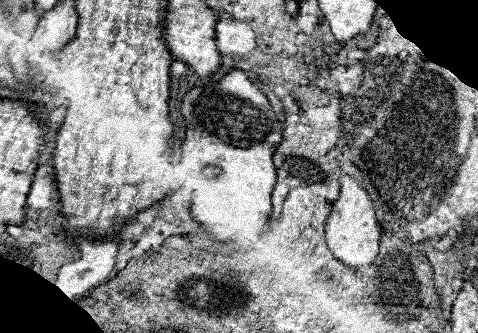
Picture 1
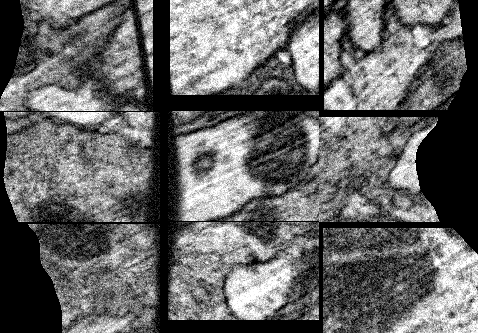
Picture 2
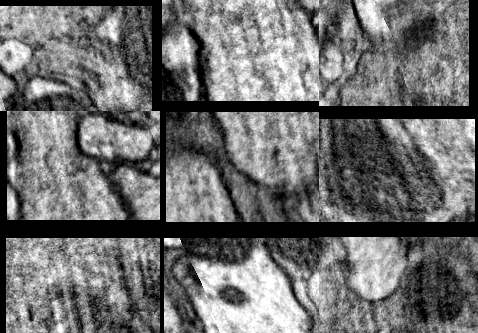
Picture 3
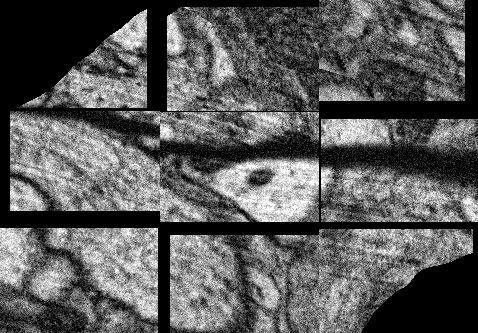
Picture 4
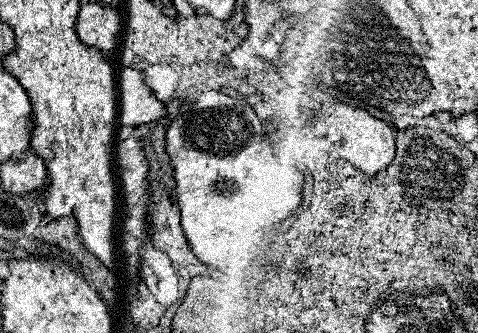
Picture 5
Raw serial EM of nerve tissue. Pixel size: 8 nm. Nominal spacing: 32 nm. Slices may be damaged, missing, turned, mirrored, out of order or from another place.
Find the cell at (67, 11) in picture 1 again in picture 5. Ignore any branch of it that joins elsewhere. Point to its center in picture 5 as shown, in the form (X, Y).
(25, 175)

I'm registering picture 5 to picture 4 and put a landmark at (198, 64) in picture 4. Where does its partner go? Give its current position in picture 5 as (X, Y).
(230, 38)

